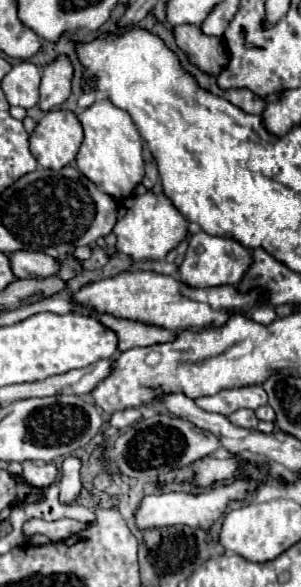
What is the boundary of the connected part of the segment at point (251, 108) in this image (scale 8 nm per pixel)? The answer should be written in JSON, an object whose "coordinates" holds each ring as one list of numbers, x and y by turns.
{"coordinates":[[226,90,222,98,226,98,230,104,234,104,236,108,240,108,246,114,260,114,266,104,262,98,258,98,256,94,248,90]]}

